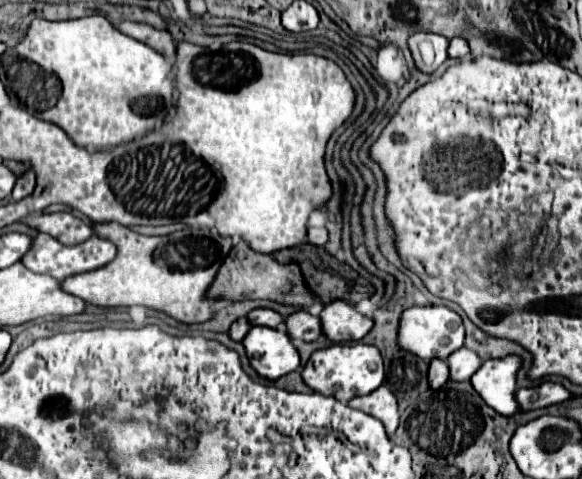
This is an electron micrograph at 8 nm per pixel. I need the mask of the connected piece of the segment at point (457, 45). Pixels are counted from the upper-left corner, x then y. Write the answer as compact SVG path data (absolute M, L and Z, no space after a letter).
M452 38L448 54L450 54L450 58L466 58L470 54L470 46L464 38Z

